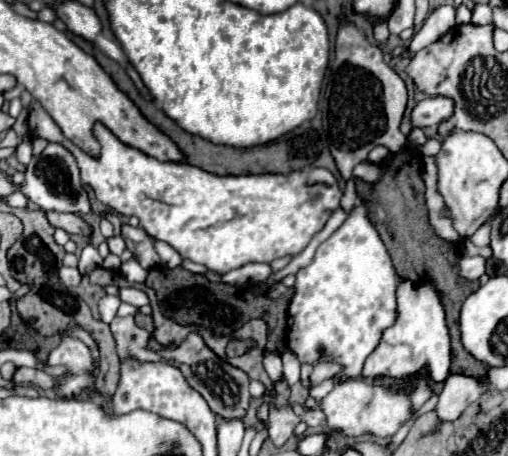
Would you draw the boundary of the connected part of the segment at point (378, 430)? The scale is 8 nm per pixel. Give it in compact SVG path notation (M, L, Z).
M359 377L335 385L333 391L323 397L321 411L325 413L329 431L345 437L361 437L365 433L375 437L393 437L397 429L411 419L411 399L407 391L391 391Z

